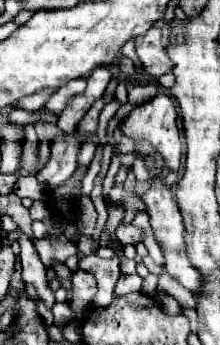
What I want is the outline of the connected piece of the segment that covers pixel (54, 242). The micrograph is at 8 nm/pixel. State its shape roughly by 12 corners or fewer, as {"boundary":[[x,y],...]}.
{"boundary":[[63,234],[33,243],[45,266],[78,253]]}

